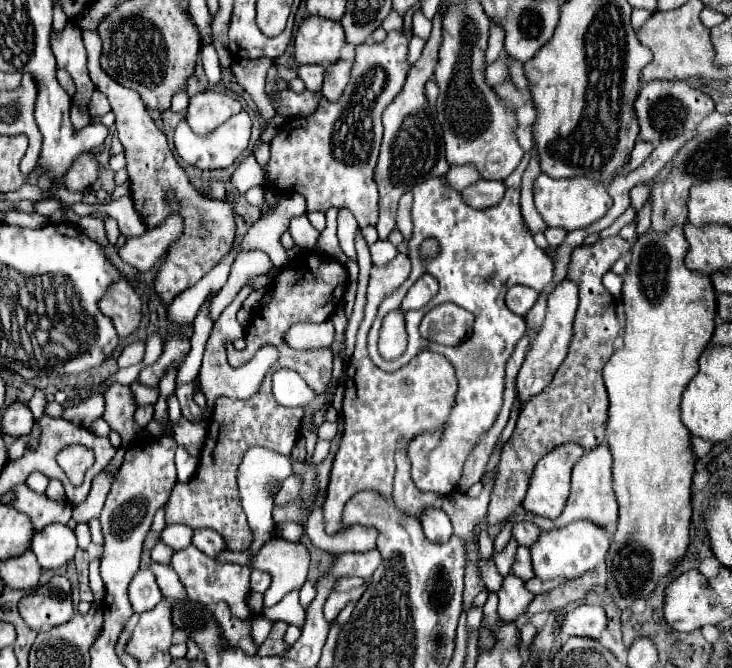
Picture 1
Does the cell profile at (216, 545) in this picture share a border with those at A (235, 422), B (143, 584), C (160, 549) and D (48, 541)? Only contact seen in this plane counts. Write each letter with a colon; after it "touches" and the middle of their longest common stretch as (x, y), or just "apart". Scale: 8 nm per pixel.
A: touches (214, 531)
B: apart
C: apart
D: apart

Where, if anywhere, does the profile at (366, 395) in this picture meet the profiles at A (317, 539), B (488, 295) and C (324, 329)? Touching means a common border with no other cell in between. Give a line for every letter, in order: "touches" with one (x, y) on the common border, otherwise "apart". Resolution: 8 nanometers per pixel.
A: touches (324, 521)
B: touches (413, 357)
C: apart

